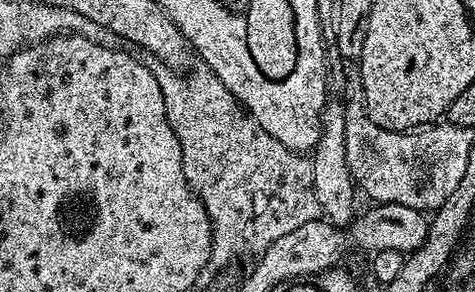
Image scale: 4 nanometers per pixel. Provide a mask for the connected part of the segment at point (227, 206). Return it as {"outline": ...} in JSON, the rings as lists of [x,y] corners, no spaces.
{"outline":[[[158,65],[153,68],[160,93],[164,93],[164,109],[172,133],[180,141],[184,177],[201,199],[210,218],[212,249],[209,266],[226,267],[241,255],[253,256],[265,251],[266,246],[284,233],[292,233],[304,221],[319,218],[318,202],[314,196],[314,172],[305,154],[288,150],[276,137],[264,129],[240,106],[237,99],[205,65],[198,65],[187,75],[178,75],[175,68]]]}

